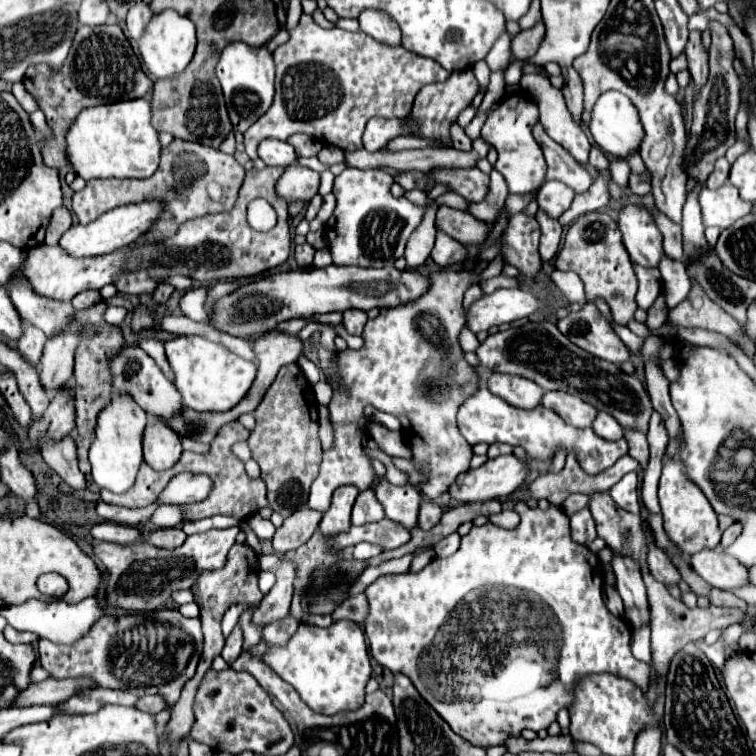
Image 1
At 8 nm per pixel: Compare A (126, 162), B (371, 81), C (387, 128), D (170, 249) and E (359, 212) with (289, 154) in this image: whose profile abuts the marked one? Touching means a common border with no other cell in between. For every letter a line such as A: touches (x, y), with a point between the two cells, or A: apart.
A: apart
B: touches (267, 139)
C: apart
D: touches (274, 166)
E: apart

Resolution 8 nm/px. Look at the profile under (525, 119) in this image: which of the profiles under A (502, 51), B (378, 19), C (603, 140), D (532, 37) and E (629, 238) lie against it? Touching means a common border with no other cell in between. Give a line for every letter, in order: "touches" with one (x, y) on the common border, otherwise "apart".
A: apart
B: apart
C: apart
D: apart
E: apart

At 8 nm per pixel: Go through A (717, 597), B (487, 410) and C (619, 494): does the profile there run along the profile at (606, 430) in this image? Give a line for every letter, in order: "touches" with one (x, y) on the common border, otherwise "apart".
A: apart
B: touches (604, 438)
C: apart

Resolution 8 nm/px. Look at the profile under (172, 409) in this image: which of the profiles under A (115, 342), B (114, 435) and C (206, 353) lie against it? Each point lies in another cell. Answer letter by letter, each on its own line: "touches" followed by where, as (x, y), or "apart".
A: touches (110, 368)
B: touches (135, 402)
C: touches (180, 395)

